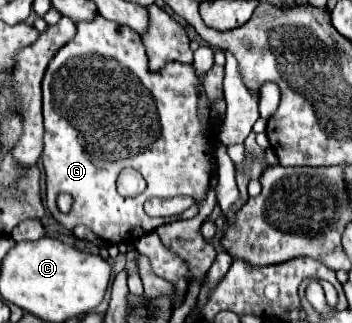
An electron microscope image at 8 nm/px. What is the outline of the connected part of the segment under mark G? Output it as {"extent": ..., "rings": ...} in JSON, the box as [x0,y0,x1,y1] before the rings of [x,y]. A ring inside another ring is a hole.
{"extent":[42,16,214,244],"rings":[[[96,16],[92,22],[78,22],[76,26],[78,32],[74,40],[60,48],[60,52],[52,58],[42,80],[46,128],[42,164],[46,172],[48,210],[68,230],[84,224],[108,244],[136,244],[144,234],[154,232],[160,224],[194,218],[198,214],[198,202],[208,192],[214,146],[210,138],[202,136],[198,124],[198,78],[194,66],[176,62],[166,64],[160,72],[150,72],[142,38],[128,26],[104,20],[102,16]],[[122,168],[134,168],[144,176],[146,192],[138,198],[122,198],[116,192],[116,178]],[[60,192],[74,196],[74,206],[68,214],[62,214],[56,208],[56,196]],[[180,194],[194,198],[196,204],[170,218],[150,218],[144,212],[144,202],[148,198],[172,198]]]}

